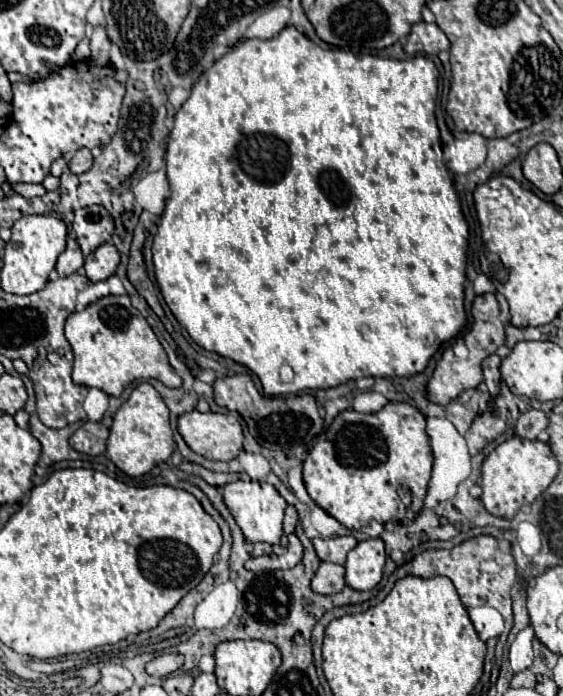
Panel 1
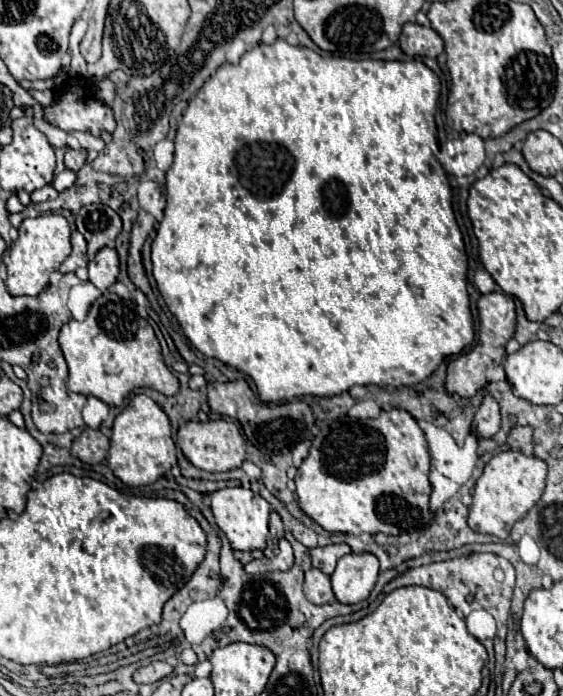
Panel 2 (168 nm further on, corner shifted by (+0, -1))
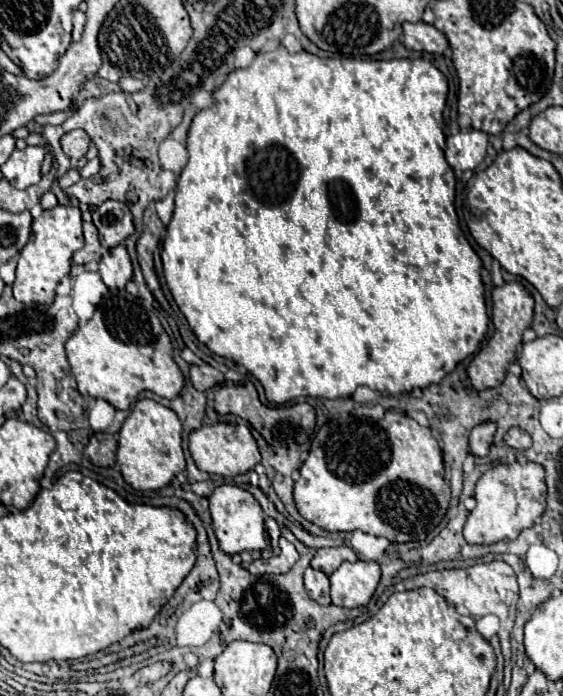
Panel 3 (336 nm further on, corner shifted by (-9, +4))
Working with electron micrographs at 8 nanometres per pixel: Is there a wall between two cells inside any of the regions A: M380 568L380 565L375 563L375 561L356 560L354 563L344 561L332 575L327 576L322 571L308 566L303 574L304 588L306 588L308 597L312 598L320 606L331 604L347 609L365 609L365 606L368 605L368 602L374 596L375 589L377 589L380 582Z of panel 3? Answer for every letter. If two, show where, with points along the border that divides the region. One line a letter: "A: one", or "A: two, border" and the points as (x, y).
A: two, border (329, 576), (329, 597), (331, 603)

